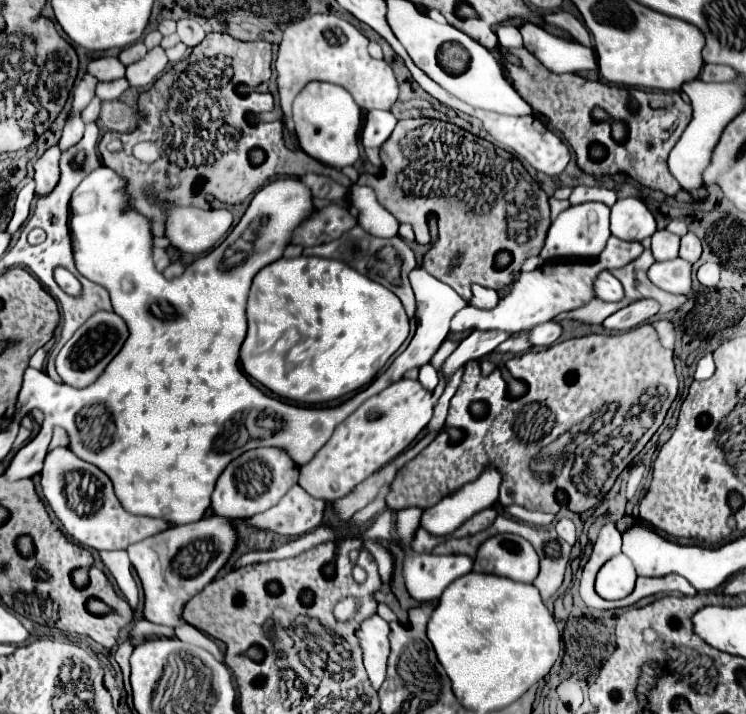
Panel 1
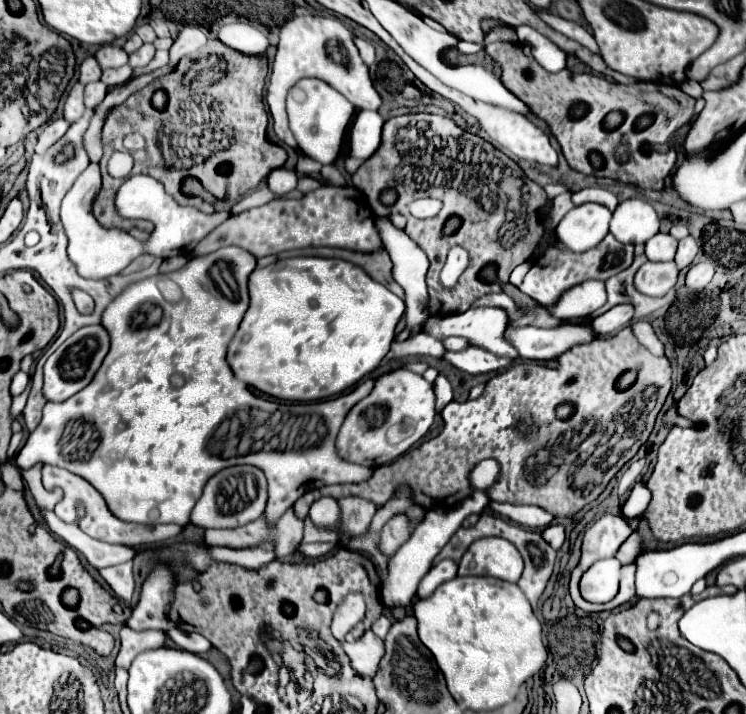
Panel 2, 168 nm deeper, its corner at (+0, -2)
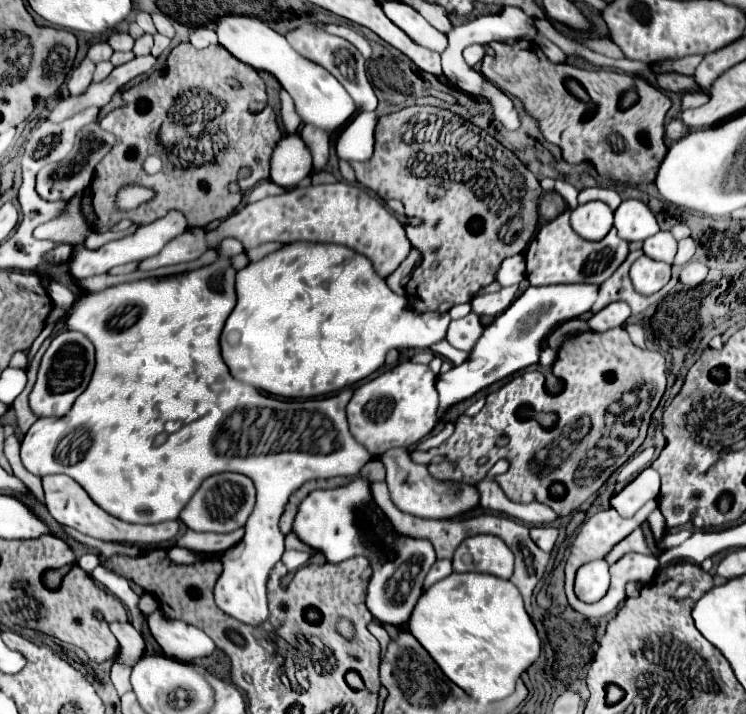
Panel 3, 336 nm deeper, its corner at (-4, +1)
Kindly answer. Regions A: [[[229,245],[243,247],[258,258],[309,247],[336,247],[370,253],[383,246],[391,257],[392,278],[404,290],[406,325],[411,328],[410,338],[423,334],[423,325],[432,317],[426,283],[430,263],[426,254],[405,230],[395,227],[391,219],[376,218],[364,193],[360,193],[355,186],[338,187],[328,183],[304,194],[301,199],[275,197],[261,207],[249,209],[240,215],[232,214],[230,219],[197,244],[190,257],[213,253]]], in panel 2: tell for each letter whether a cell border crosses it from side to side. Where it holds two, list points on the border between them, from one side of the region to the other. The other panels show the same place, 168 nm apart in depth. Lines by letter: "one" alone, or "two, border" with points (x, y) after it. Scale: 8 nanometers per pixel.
A: two, border (376, 218), (375, 227), (382, 245)

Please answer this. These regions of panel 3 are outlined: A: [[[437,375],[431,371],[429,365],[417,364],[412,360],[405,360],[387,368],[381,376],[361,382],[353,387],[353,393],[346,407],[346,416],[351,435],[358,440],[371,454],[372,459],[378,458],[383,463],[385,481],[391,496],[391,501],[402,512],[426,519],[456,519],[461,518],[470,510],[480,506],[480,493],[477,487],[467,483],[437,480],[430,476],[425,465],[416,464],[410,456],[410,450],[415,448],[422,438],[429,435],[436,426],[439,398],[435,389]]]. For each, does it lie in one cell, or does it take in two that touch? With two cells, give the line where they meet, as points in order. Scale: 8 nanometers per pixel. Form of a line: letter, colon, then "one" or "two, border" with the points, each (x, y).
A: two, border (409, 450), (400, 446), (389, 447), (379, 458)

